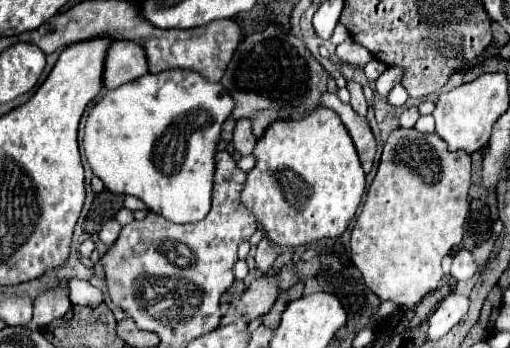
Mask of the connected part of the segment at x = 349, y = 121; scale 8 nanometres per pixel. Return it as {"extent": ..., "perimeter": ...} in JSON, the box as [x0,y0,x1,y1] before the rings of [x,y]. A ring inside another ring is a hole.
{"extent":[320,93,376,173],"perimeter":[[[322,93],[320,97],[320,103],[334,109],[340,119],[346,123],[350,135],[352,135],[352,141],[356,145],[356,151],[358,151],[358,157],[360,157],[360,163],[362,163],[362,169],[368,173],[372,169],[372,163],[374,163],[374,153],[376,153],[376,141],[374,141],[374,135],[368,127],[368,121],[362,119],[350,105],[344,105],[336,99],[334,93]]]}

